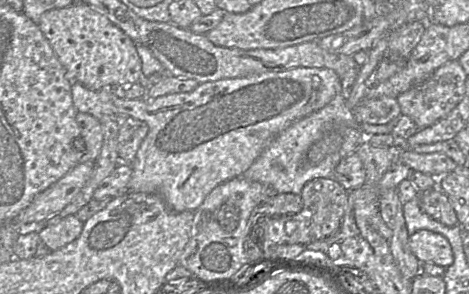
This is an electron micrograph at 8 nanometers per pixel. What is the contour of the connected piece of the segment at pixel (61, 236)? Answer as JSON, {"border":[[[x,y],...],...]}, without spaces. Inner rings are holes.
{"border":[[[69,215],[57,223],[43,225],[38,232],[40,241],[50,251],[58,250],[79,237],[83,229],[83,223],[76,215]]]}

